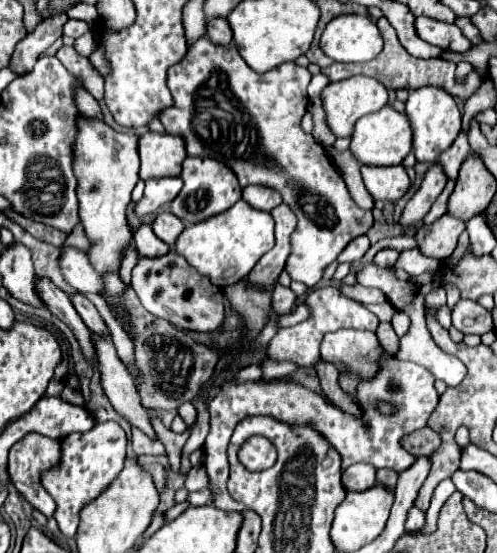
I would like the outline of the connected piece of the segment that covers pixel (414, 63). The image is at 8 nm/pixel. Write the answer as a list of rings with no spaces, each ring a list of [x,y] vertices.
[[[381,17],[377,21],[377,25],[381,27],[381,33],[383,33],[383,39],[385,39],[385,47],[383,51],[373,59],[373,61],[367,61],[367,63],[333,63],[331,67],[327,69],[321,69],[323,75],[329,77],[329,81],[343,81],[343,79],[349,79],[353,75],[367,75],[367,77],[377,77],[387,89],[401,89],[401,87],[407,87],[407,89],[419,89],[423,85],[433,85],[433,87],[441,87],[445,89],[447,93],[459,97],[461,101],[469,99],[481,85],[481,77],[477,71],[471,71],[471,75],[467,75],[467,79],[461,79],[461,81],[455,81],[455,63],[451,61],[443,61],[443,59],[419,59],[419,57],[413,57],[409,55],[397,35],[395,35],[395,29],[389,25],[389,21],[385,17]]]

